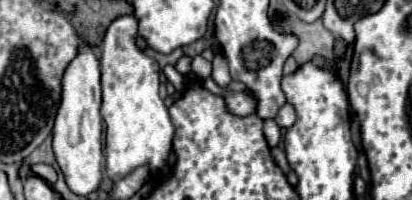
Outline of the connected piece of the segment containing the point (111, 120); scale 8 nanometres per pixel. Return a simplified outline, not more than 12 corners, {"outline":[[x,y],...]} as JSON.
{"outline":[[119,16],[101,50],[107,176],[169,170],[159,64]]}

